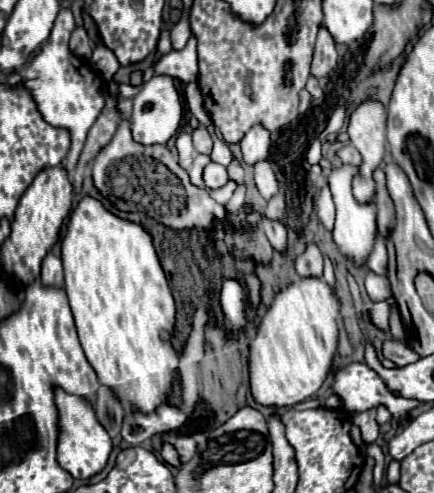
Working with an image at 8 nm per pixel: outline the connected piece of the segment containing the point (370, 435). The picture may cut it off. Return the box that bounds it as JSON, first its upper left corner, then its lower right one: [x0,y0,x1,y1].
[354,410,378,452]

